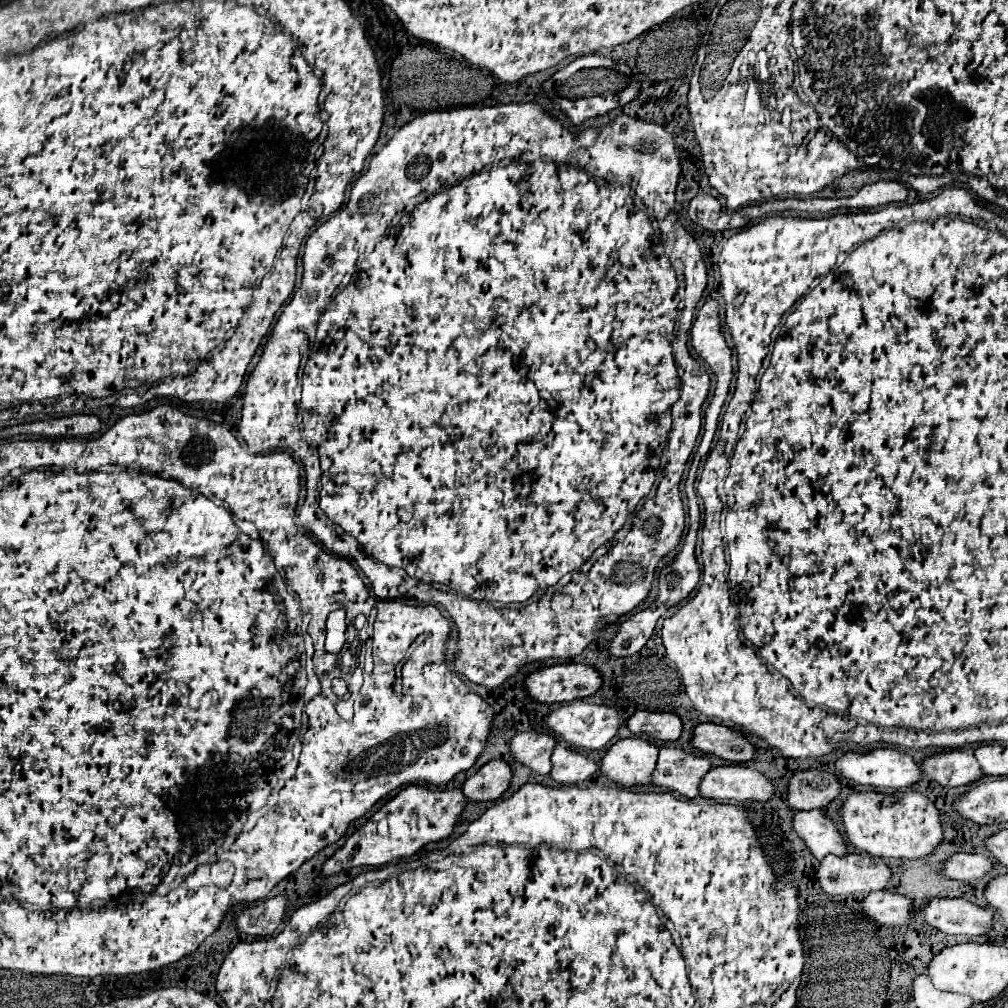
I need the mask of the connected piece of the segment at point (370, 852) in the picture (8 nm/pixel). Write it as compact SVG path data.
M407 786L397 796L389 798L361 828L357 828L347 842L325 860L321 876L333 876L357 866L383 866L395 858L411 856L425 844L447 838L465 808L467 800L461 790L427 790L421 786Z

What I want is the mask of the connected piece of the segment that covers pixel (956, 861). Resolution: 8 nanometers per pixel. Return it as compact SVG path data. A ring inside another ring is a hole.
M951 854L941 866L939 872L947 878L971 882L981 878L991 870L991 860L985 854Z

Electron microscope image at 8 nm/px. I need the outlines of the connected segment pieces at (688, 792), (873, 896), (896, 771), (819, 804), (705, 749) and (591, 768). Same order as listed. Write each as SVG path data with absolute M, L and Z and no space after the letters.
M661 748L657 766L651 774L651 782L673 790L685 798L697 796L697 782L711 762L699 752L685 752L679 748Z
M887 890L871 892L859 902L863 914L867 914L871 920L887 926L899 926L909 922L911 914L911 900Z
M875 748L869 752L845 752L837 758L835 762L835 770L855 782L855 784L863 784L863 786L875 786L875 788L905 788L905 786L913 786L915 782L921 780L921 770L915 764L915 760L905 754L905 752L897 752L893 748Z
M803 770L787 782L787 804L791 810L823 808L839 794L839 780L835 774L823 770Z
M697 724L693 728L691 746L703 754L713 754L727 762L749 762L755 748L745 740L745 736L733 728L719 724Z
M557 744L551 754L551 772L549 776L557 784L573 784L591 778L597 772L597 764L585 754L571 750L563 744Z

